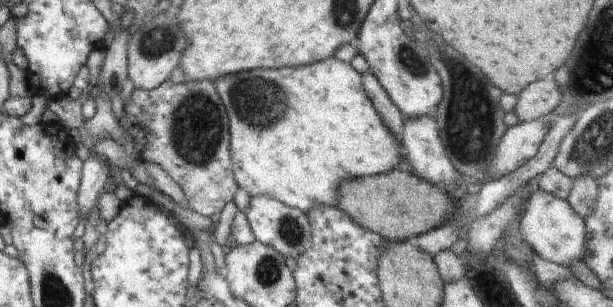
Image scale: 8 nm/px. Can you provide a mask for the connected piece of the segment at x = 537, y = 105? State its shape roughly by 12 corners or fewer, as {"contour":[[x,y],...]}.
{"contour":[[553,76],[530,83],[512,110],[522,122],[547,119],[561,94]]}

